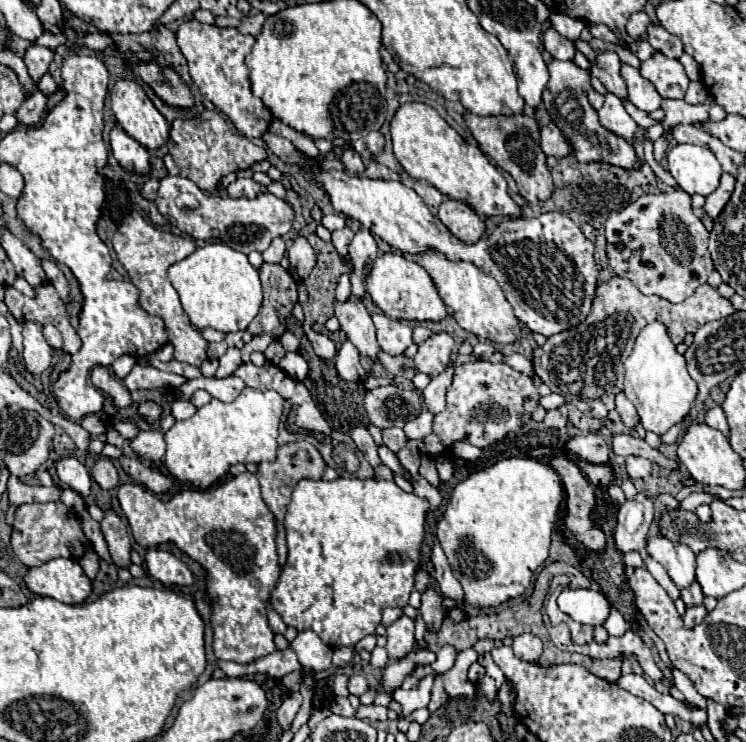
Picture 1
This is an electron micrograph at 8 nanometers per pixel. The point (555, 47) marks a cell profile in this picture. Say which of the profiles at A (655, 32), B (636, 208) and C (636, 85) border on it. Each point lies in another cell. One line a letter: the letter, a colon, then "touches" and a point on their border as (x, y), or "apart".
A: apart
B: apart
C: apart

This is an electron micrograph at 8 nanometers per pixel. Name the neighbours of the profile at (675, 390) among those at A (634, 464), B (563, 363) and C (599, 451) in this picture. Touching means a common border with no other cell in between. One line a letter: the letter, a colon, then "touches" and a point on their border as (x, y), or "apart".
A: apart
B: touches (634, 344)
C: apart

